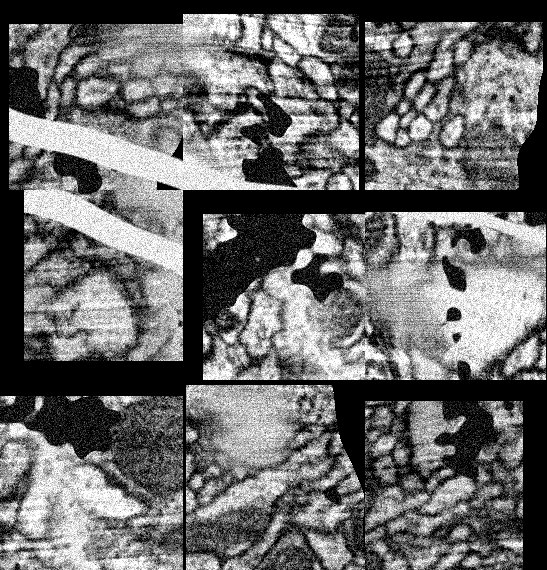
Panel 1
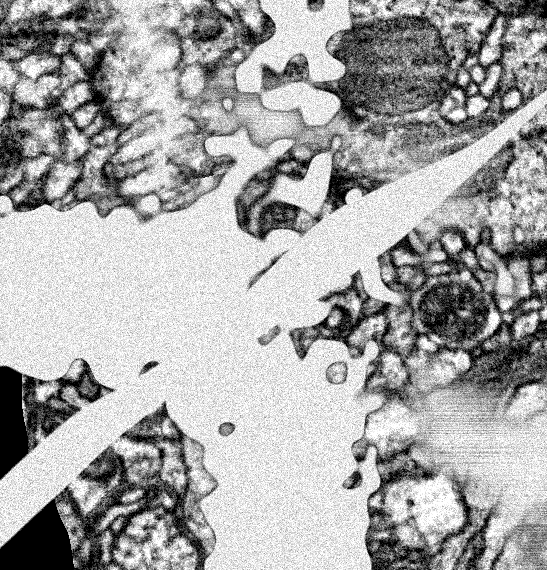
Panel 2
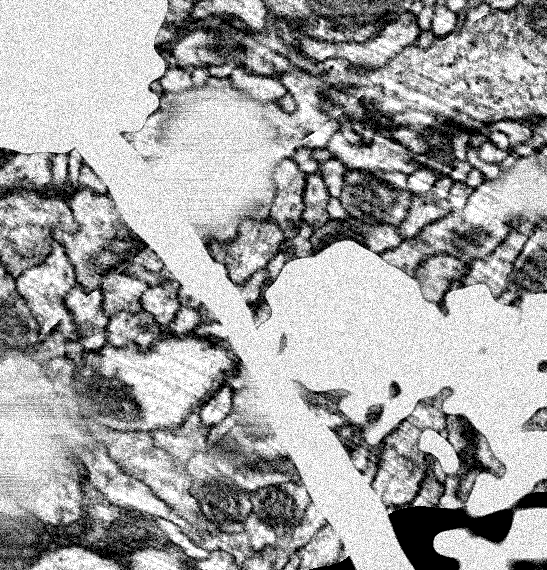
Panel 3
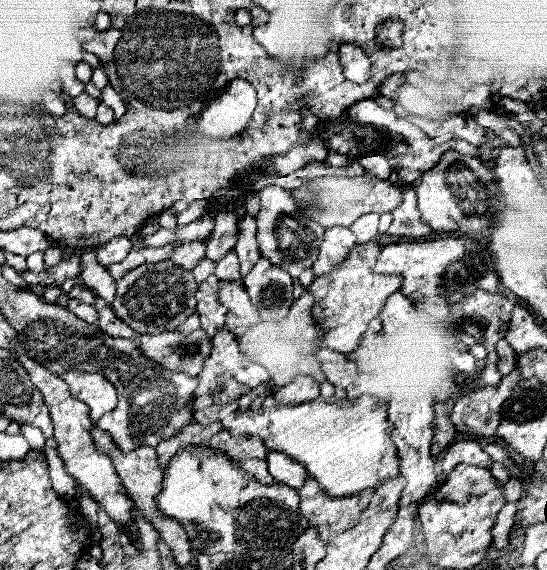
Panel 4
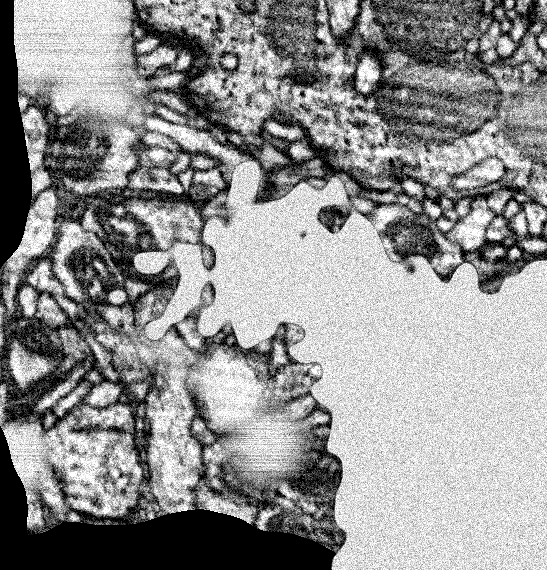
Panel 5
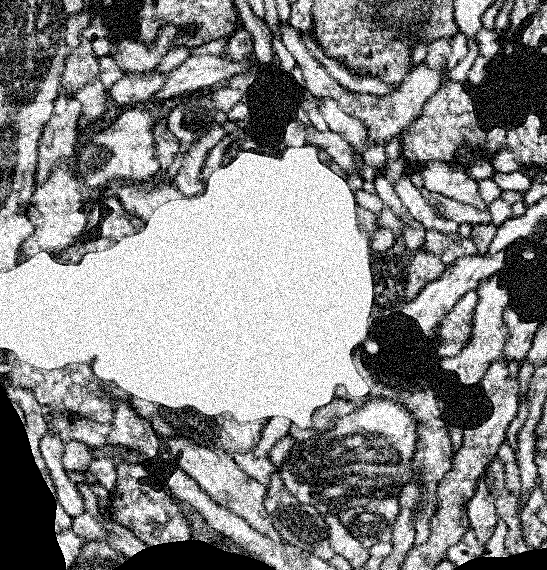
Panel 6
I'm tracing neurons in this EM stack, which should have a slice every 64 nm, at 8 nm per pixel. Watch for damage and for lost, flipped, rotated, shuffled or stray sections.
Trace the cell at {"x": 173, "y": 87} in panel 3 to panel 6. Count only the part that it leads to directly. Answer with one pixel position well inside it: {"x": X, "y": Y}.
{"x": 238, "y": 113}

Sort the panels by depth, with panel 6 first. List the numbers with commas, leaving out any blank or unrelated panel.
6, 3, 1, 4, 2, 5

